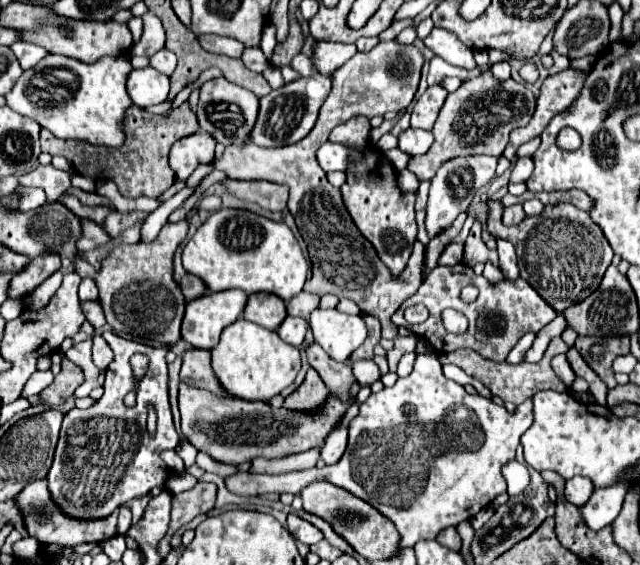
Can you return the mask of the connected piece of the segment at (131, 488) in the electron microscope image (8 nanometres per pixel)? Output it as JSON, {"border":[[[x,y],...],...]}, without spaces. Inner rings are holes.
{"border":[[[104,331],[102,337],[114,351],[114,359],[106,369],[104,395],[88,409],[70,409],[64,415],[54,463],[46,477],[52,499],[64,513],[78,519],[106,517],[130,499],[146,495],[152,487],[162,487],[166,477],[170,475],[170,469],[160,459],[160,453],[164,449],[174,449],[180,443],[168,401],[166,347],[148,347],[136,341],[128,341],[112,331]],[[134,353],[148,355],[150,367],[144,379],[138,383],[136,405],[126,407],[124,397],[134,387],[130,367],[130,357]],[[148,403],[154,403],[158,413],[154,435],[150,435],[146,429]]]}

